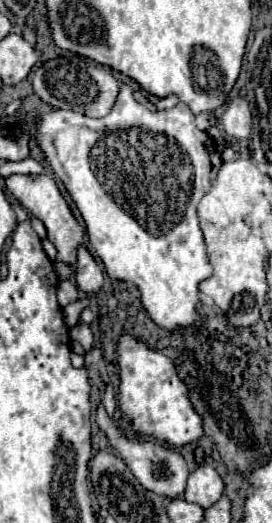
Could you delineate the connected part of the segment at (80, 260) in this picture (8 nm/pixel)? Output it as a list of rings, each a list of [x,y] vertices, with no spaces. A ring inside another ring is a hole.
[[[81,244],[79,252],[77,252],[75,278],[77,278],[77,286],[87,294],[95,292],[103,286],[103,270],[101,270],[101,266],[97,266],[95,258],[91,256],[91,252],[87,250],[85,244]]]

